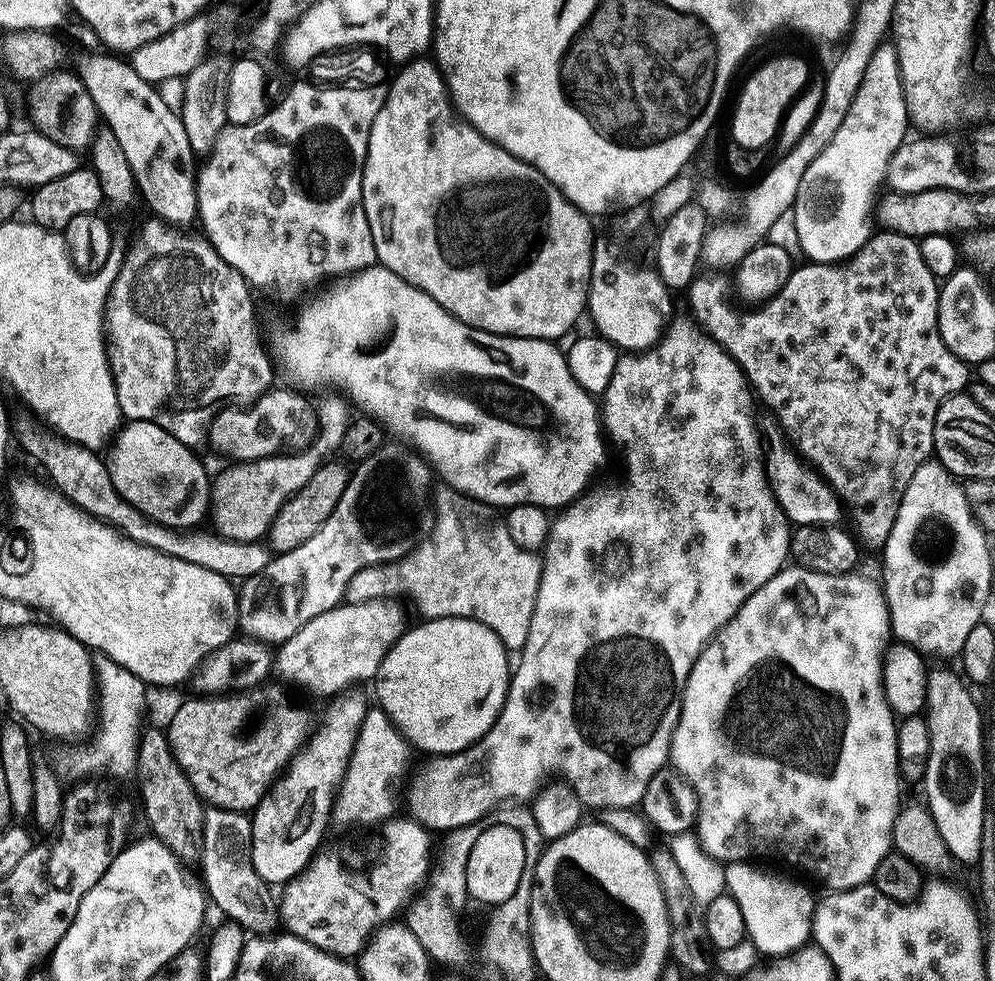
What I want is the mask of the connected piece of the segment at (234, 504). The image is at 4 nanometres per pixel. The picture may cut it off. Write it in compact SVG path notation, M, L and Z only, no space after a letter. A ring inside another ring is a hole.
M343 399L332 400L329 404L324 404L320 408L320 445L316 452L300 452L297 456L284 456L285 454L273 454L263 456L260 460L251 462L236 462L225 467L210 484L210 521L217 533L226 540L237 540L247 544L259 541L267 537L268 527L272 524L272 519L278 514L278 510L288 501L290 496L296 495L300 489L305 488L311 482L312 476L317 468L321 467L320 456L328 456L335 453L340 447L343 434L350 425L348 410L344 406Z

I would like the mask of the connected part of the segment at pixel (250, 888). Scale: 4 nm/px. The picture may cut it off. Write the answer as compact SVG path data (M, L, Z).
M205 811L203 852L203 887L207 899L209 896L225 912L227 919L237 923L253 937L267 938L273 935L281 927L278 900L273 889L254 870L249 821L238 812Z

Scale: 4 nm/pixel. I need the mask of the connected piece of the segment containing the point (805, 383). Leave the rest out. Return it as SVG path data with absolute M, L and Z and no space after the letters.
M880 230L869 236L867 242L855 254L839 264L804 262L801 268L800 265L793 267L780 291L759 311L752 310L749 316L744 316L741 320L739 314L734 309L728 308L727 302L724 301L724 284L720 280L696 278L688 285L686 295L688 295L688 304L692 307L691 315L703 326L709 336L714 337L737 360L759 403L761 400L776 415L781 430L788 435L787 443L795 449L802 461L807 462L819 473L825 485L831 489L842 505L846 516L848 512L849 518L852 519L851 531L855 539L865 549L866 547L883 549L884 543L890 538L890 530L894 530L894 518L898 518L900 503L906 494L906 486L910 486L910 478L914 478L918 466L925 464L933 455L934 422L942 402L949 396L963 393L970 383L969 365L958 359L946 346L946 342L942 342L936 309L940 301L938 279L922 260L919 239L915 236Z

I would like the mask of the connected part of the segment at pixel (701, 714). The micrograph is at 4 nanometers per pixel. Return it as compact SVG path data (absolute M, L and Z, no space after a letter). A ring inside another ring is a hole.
M795 566L781 568L778 574L774 574L774 578L770 578L770 582L766 582L766 586L762 586L754 594L750 594L750 598L746 598L744 605L736 611L736 616L730 618L728 625L725 628L721 628L714 639L702 649L699 658L696 659L694 666L690 670L690 678L686 682L684 695L680 702L680 717L672 735L670 764L677 775L687 781L696 795L697 810L694 835L700 840L700 845L704 848L706 854L712 856L715 860L723 862L725 865L739 864L741 862L764 862L760 860L777 860L780 864L789 864L790 867L797 868L798 871L805 872L808 876L813 876L824 887L824 890L844 892L848 888L857 888L869 883L873 879L876 867L882 862L884 856L893 851L892 831L897 815L902 808L902 803L900 804L900 783L902 783L902 777L899 773L900 759L896 749L898 720L884 692L884 666L882 663L882 657L889 647L890 637L892 636L892 621L888 619L888 604L884 600L881 585L877 581L875 584L868 576L859 576L858 573L859 571L853 570L846 573L845 576L831 576L830 574L818 574L814 570L806 570Z

